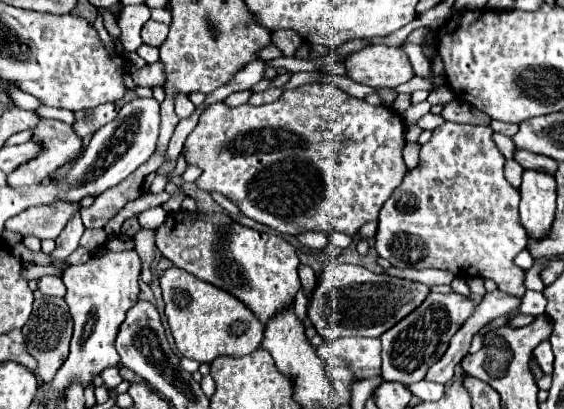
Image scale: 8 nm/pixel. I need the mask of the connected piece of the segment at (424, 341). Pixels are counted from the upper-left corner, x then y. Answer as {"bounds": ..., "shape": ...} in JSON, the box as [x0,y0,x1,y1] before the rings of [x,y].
{"bounds":[381,293,477,385],"shape":[[[429,293],[427,299],[415,311],[411,311],[405,319],[401,319],[401,323],[397,323],[389,331],[385,331],[385,335],[381,335],[381,377],[385,381],[399,381],[405,385],[421,381],[427,369],[441,359],[445,347],[449,347],[451,337],[475,313],[475,309],[477,303],[471,297],[459,293]]]}

